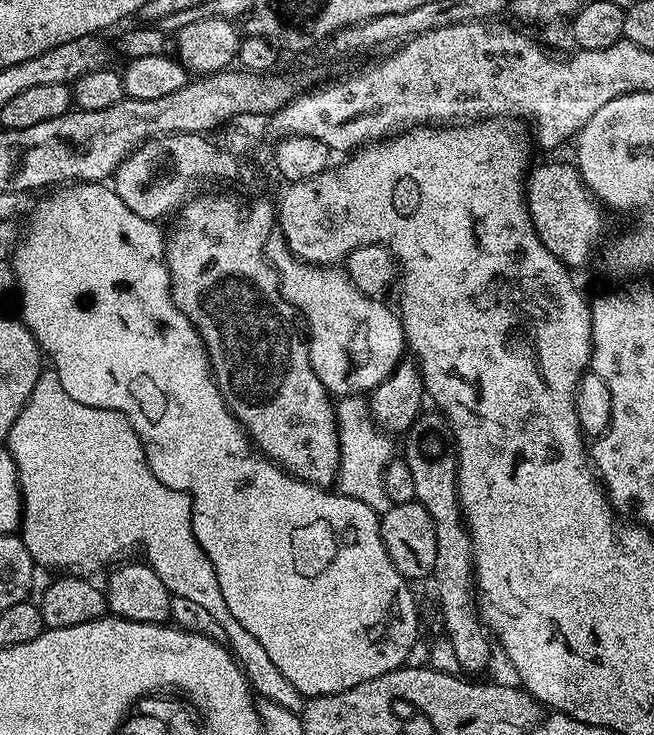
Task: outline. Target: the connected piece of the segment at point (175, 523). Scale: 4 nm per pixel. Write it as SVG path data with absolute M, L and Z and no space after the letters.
M44 370L41 371L38 382L34 386L34 390L22 410L22 414L18 414L14 426L8 432L6 447L12 456L13 462L16 463L16 480L20 483L22 515L20 517L18 535L24 541L26 550L30 550L30 558L37 569L57 568L56 572L60 574L75 574L87 577L92 574L90 572L98 571L103 564L109 563L108 565L111 565L113 561L120 558L115 558L115 556L120 556L123 552L130 551L131 548L144 548L143 559L152 567L154 574L158 574L158 578L162 578L162 586L166 586L166 590L172 593L177 601L185 600L186 603L193 604L196 608L201 608L224 631L225 637L223 636L223 639L226 641L232 655L236 657L236 662L240 665L240 669L243 670L244 676L248 679L253 691L259 697L274 701L276 704L285 707L286 710L297 714L303 711L306 702L301 693L290 682L286 682L286 677L282 674L282 670L278 670L278 666L274 666L274 661L267 656L266 650L259 644L258 638L254 638L254 634L250 634L250 630L246 630L246 626L242 626L242 622L238 622L238 618L234 618L234 614L230 614L230 609L226 606L226 598L222 598L222 590L218 587L218 576L214 574L214 568L210 566L210 560L206 558L206 554L200 549L192 533L192 497L187 496L185 492L170 490L170 486L162 486L162 482L158 482L158 478L154 478L150 466L146 463L146 454L144 453L142 442L138 438L136 431L130 426L128 419L121 412L115 412L109 408L82 406L82 402L74 402L74 398L70 398L70 394L66 394L66 390L62 390L55 372Z

